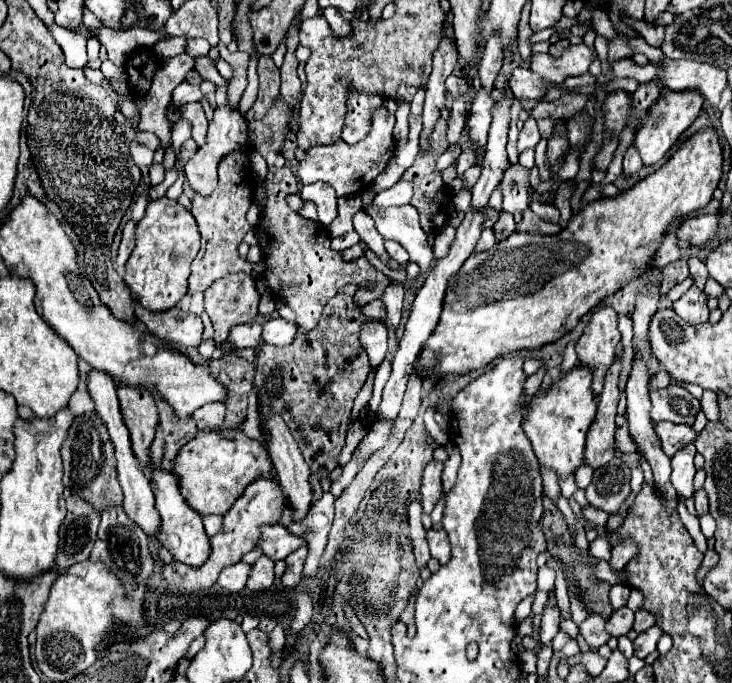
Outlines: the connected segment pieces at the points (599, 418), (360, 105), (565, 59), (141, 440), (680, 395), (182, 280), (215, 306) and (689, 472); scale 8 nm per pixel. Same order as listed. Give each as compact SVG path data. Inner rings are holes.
M616 360L604 378L604 390L600 394L596 418L586 436L586 450L584 450L584 464L592 470L604 466L614 458L614 432L616 432L616 406L618 406L618 372L620 362Z
M350 90L348 100L346 100L348 112L346 112L344 128L342 128L342 140L348 142L348 144L360 142L370 130L372 110L376 110L382 104L384 104L382 96L372 96L372 94L366 94L366 92Z
M570 44L560 58L552 58L550 54L536 54L532 56L530 70L536 72L540 78L550 82L564 82L568 76L578 76L588 72L592 60L596 58L596 50L582 44Z
M122 384L118 386L118 398L120 398L124 424L130 430L132 450L140 466L146 468L146 464L150 462L150 456L148 456L150 444L154 440L156 426L158 426L158 412L152 398L152 390Z
M670 382L662 390L652 390L650 392L652 408L650 408L650 418L654 422L674 422L674 424L694 424L696 414L700 412L700 402L680 388L678 384Z
M170 198L152 200L146 208L144 218L136 224L136 246L126 262L126 274L124 282L130 286L134 298L146 308L146 310L168 310L174 308L176 302L186 294L188 288L188 276L190 276L190 264L200 248L200 234L196 228L196 220L190 214L188 208L184 208L180 202Z
M244 272L228 274L226 278L212 282L204 292L204 310L210 316L212 326L214 326L214 342L216 344L224 342L228 338L232 326L252 322L258 316L258 300L260 300L260 294L256 290L256 282L252 276L248 276Z
M690 442L670 458L672 460L672 484L678 490L678 496L682 498L690 498L694 494L694 488L692 488L692 480L696 474L694 454L696 454L696 446L694 442Z

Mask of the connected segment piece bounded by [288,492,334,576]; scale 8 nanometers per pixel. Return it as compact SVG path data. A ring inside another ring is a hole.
M326 492L316 504L312 504L308 516L302 520L302 526L298 526L298 522L292 522L288 526L288 530L292 530L294 536L303 537L308 546L304 576L312 576L318 570L318 560L327 544L332 518L334 518L334 496Z

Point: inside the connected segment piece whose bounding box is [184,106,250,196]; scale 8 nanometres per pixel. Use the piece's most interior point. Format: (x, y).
(228, 132)

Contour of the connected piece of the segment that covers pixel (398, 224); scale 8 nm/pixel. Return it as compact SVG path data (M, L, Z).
M368 206L366 212L374 218L382 238L396 240L406 248L410 260L416 262L422 270L430 270L434 252L428 244L428 238L418 222L418 212L414 206L394 206L394 208L374 208Z

